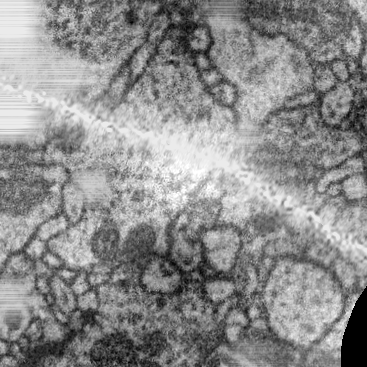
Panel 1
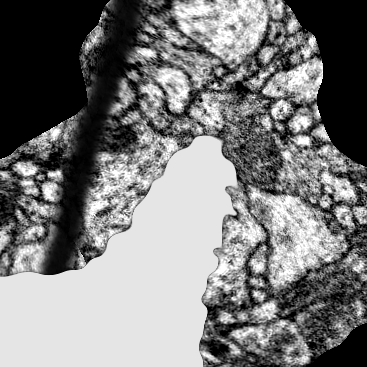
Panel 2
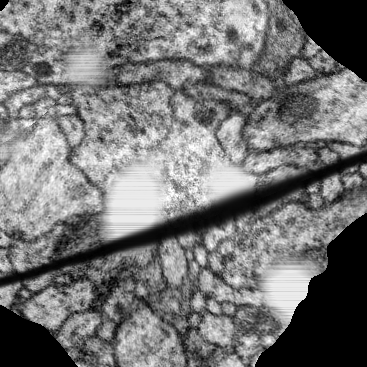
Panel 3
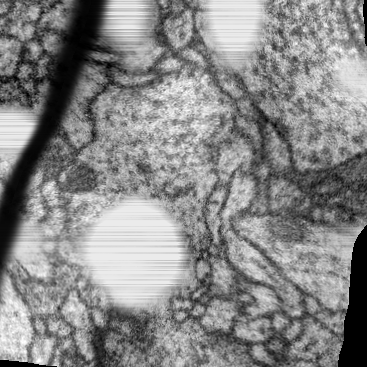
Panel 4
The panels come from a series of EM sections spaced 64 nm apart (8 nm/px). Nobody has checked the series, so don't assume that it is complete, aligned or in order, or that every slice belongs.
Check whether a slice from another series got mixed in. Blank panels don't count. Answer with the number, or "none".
none

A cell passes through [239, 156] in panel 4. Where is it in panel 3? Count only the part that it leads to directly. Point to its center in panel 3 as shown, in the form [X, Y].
[229, 132]

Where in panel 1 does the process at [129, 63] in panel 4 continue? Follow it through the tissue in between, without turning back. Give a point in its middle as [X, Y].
[224, 93]

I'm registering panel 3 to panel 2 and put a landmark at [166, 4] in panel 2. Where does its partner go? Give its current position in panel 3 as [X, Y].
[189, 352]

